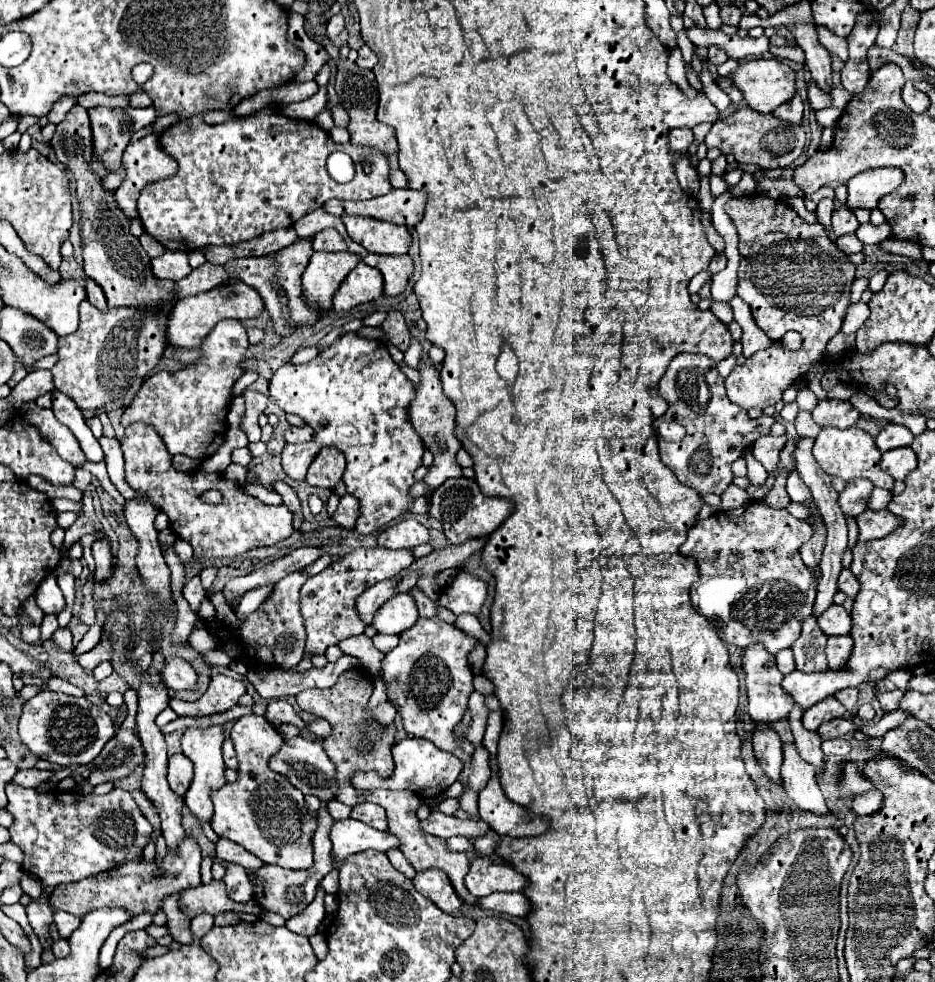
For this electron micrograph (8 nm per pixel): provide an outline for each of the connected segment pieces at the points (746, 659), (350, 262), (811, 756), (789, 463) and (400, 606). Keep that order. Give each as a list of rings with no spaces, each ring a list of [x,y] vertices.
[[[755,644],[753,648],[743,648],[741,666],[743,666],[745,682],[747,682],[747,694],[749,694],[749,708],[747,710],[749,710],[751,718],[755,722],[771,724],[771,722],[787,716],[793,708],[793,700],[789,700],[789,692],[785,692],[781,688],[783,674],[775,666],[775,656],[765,652],[765,648],[761,648],[759,644]]]
[[[315,252],[303,272],[305,300],[319,310],[331,310],[331,298],[343,278],[359,264],[361,256],[345,252]]]
[[[797,706],[789,714],[789,726],[791,726],[793,738],[795,738],[795,746],[801,752],[801,758],[811,762],[813,766],[819,766],[825,758],[821,752],[821,736],[817,732],[809,732],[807,728],[803,728],[801,716],[803,716],[803,712]]]
[[[793,438],[793,440],[787,440],[787,444],[785,444],[785,448],[781,450],[781,464],[777,466],[777,470],[781,470],[781,468],[785,468],[785,470],[795,470],[795,464],[793,464],[793,446],[795,446],[795,442],[797,442],[797,438]]]
[[[399,594],[377,610],[371,626],[379,634],[401,634],[403,630],[413,626],[417,618],[419,614],[417,614],[415,600],[409,598],[409,594]]]

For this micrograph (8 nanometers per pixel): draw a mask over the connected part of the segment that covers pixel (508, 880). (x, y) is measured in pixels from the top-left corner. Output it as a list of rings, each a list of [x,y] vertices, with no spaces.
[[[475,858],[469,874],[465,876],[467,890],[477,896],[489,896],[493,892],[519,892],[525,888],[527,878],[519,874],[513,866],[491,864],[485,858]]]

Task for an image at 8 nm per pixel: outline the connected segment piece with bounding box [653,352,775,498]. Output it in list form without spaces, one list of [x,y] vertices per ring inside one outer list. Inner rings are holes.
[[[683,352],[673,358],[659,382],[659,394],[669,404],[667,412],[653,422],[659,436],[661,460],[673,470],[681,484],[697,490],[701,498],[727,490],[733,482],[731,464],[741,456],[743,446],[767,436],[775,422],[773,416],[751,420],[747,410],[733,404],[725,394],[715,360],[703,354]]]

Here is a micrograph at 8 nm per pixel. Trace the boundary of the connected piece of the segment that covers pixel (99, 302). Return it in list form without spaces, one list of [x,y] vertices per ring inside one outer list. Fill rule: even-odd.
[[[87,280],[85,288],[87,288],[87,300],[89,300],[95,308],[105,308],[105,310],[107,310],[107,298],[105,298],[105,292],[101,290],[101,286],[95,284],[93,280]]]

